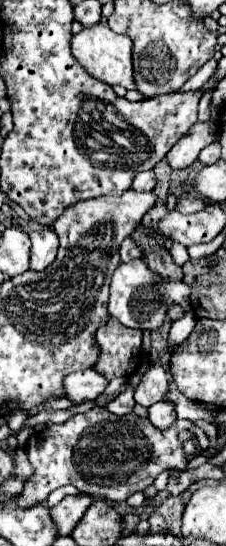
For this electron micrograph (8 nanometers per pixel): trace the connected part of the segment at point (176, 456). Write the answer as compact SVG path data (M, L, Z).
M101 406L85 414L75 414L63 424L47 426L27 442L27 456L35 474L25 482L21 492L23 506L35 506L35 502L43 502L55 488L67 484L97 500L123 502L133 492L151 486L157 474L171 468L187 468L191 456L185 454L179 434L189 428L195 428L191 420L175 420L175 424L161 432L147 418L143 420L133 414L119 418Z

